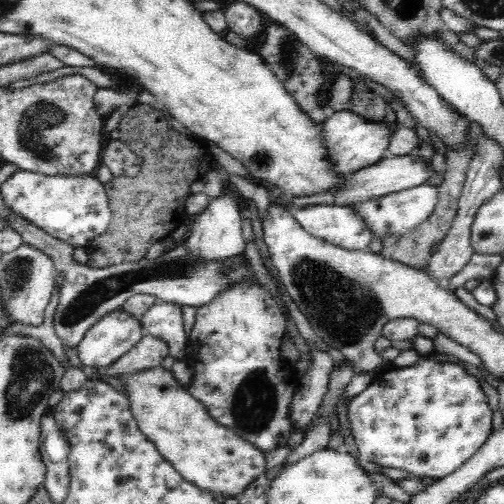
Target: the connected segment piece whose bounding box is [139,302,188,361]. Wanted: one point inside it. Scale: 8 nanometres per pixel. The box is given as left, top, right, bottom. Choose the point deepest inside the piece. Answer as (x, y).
(163, 321)

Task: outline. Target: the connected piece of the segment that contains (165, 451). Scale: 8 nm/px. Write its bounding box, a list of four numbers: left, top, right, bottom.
[125,367,266,500]

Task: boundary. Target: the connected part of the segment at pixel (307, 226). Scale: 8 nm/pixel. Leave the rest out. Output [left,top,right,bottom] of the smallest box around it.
[292,204,372,250]

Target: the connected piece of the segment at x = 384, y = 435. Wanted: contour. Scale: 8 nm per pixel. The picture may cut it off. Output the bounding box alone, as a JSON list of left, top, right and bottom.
[346,360,493,479]

